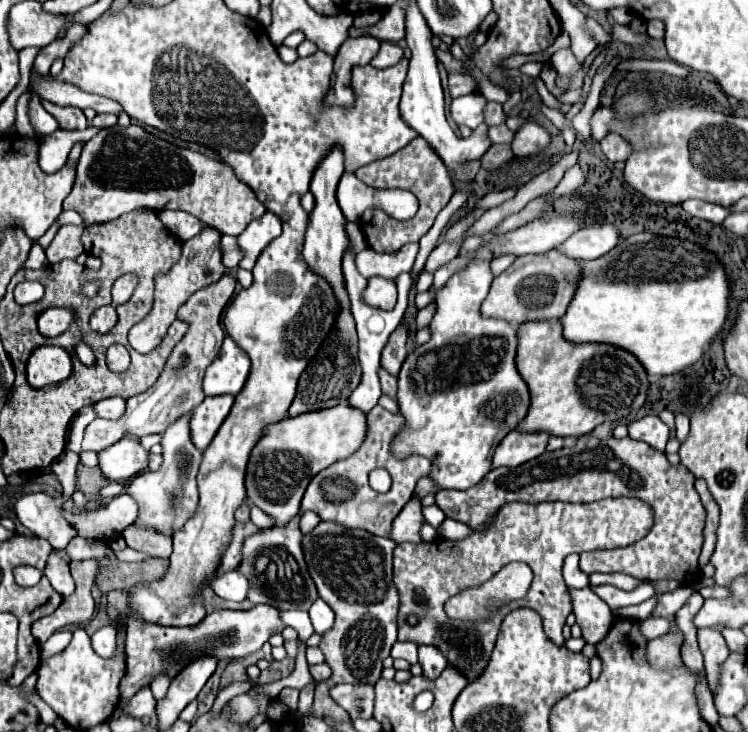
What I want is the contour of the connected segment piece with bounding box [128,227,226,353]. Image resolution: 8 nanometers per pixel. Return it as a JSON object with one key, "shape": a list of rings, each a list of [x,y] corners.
{"shape":[[[206,227],[200,235],[188,239],[182,243],[182,255],[178,259],[178,263],[174,263],[170,267],[168,273],[160,273],[154,277],[154,305],[150,309],[150,313],[136,323],[130,333],[128,333],[128,341],[130,345],[138,351],[138,353],[148,353],[152,351],[162,337],[166,335],[170,323],[176,319],[176,311],[180,305],[186,303],[186,299],[196,293],[198,289],[216,283],[222,273],[226,273],[226,267],[222,265],[222,253],[220,253],[220,233],[214,227]]]}

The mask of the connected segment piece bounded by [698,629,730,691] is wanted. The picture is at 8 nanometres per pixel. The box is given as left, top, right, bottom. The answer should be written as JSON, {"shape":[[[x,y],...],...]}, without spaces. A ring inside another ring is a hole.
{"shape":[[[698,629],[698,645],[700,645],[700,651],[704,655],[710,691],[714,691],[714,683],[718,681],[718,667],[724,663],[726,655],[730,651],[726,647],[722,633],[716,629]]]}

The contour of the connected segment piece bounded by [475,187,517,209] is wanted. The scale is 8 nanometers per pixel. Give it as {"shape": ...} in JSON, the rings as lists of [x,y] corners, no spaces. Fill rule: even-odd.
{"shape":[[[507,188],[502,191],[493,191],[485,195],[476,202],[475,208],[492,208],[502,204],[504,201],[511,199],[517,192],[517,188]]]}

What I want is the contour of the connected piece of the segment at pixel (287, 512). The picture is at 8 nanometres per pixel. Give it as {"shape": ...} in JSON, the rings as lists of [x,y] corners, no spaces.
{"shape":[[[348,403],[338,405],[334,409],[302,413],[298,417],[284,417],[282,421],[272,423],[270,427],[266,427],[264,435],[260,437],[260,441],[254,445],[254,449],[250,453],[250,461],[248,461],[248,469],[246,469],[246,499],[250,503],[254,503],[256,507],[260,507],[270,517],[274,517],[276,525],[288,523],[294,515],[298,515],[300,499],[302,499],[308,483],[312,481],[312,477],[316,473],[320,473],[322,469],[330,467],[332,463],[350,457],[362,445],[364,437],[366,437],[366,415],[360,413],[358,409],[350,407]]]}

